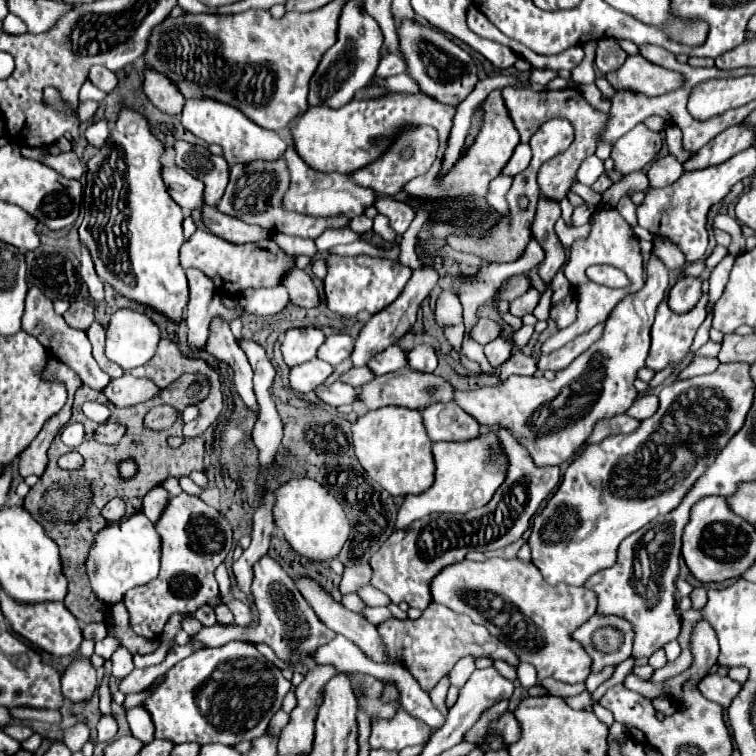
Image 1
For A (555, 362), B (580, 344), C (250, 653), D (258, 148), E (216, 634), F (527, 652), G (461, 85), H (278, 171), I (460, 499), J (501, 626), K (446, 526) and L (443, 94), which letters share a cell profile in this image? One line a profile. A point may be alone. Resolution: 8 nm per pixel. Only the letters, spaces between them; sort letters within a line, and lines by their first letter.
A B
C
D
E
F J
G L
H
I
K

